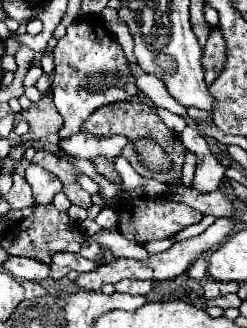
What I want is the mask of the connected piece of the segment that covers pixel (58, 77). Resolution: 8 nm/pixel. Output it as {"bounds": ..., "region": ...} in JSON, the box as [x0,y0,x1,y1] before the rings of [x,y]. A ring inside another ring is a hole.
{"bounds":[52,17,140,139],"region":[[[100,17],[76,19],[66,29],[66,35],[58,41],[54,49],[54,63],[56,63],[52,81],[54,105],[64,119],[64,125],[58,131],[60,139],[78,133],[82,121],[98,107],[110,105],[114,101],[126,101],[140,93],[120,43],[114,41],[114,37],[110,37]]]}

